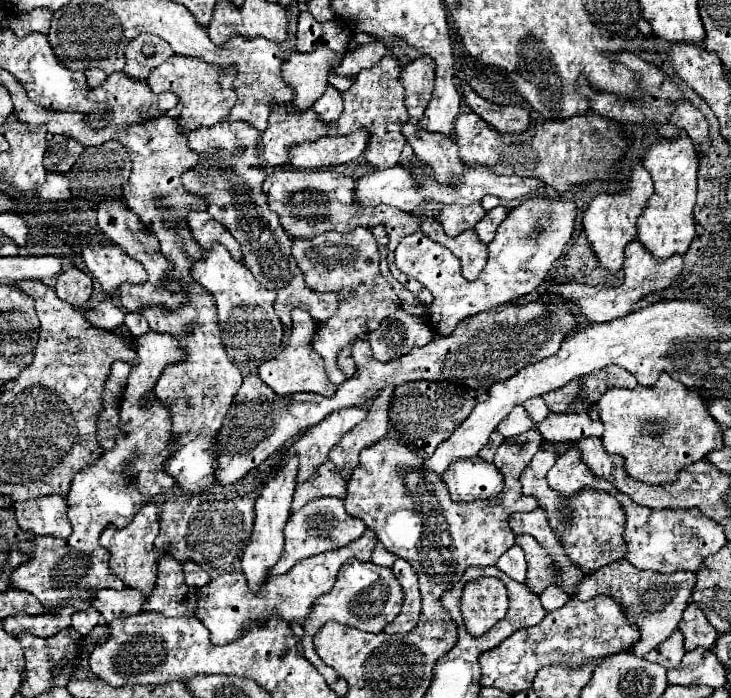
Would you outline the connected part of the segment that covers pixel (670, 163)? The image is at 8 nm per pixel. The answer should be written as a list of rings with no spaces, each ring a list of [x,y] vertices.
[[[679,132],[675,138],[655,140],[645,156],[645,166],[651,172],[655,192],[649,196],[641,216],[637,218],[637,238],[647,246],[655,258],[669,258],[669,254],[685,254],[693,236],[695,220],[693,206],[697,194],[697,150],[687,134]]]

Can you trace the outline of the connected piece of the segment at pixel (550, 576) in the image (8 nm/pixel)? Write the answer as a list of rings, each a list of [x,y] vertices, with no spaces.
[[[519,536],[517,544],[525,552],[525,560],[529,566],[525,584],[531,588],[531,592],[539,594],[539,590],[555,584],[555,568],[551,556],[543,550],[543,546],[531,536]]]

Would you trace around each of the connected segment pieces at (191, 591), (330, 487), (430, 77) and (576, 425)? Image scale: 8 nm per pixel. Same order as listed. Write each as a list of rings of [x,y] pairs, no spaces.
[[[169,554],[159,558],[157,586],[153,594],[145,600],[143,610],[157,610],[167,616],[181,616],[181,612],[195,612],[195,588],[189,588],[183,582],[183,566]]]
[[[325,460],[307,482],[297,484],[295,496],[293,496],[293,504],[291,504],[291,512],[297,512],[307,502],[317,500],[321,496],[345,498],[345,494],[347,494],[345,488],[347,488],[347,484],[341,478],[341,474],[337,474],[335,464],[331,460]]]
[[[419,58],[401,70],[401,82],[405,86],[405,106],[411,118],[419,120],[429,104],[435,86],[435,62],[431,58]]]
[[[585,412],[549,414],[549,418],[539,422],[537,428],[547,442],[577,442],[587,436],[603,434],[603,424],[599,420],[587,420]]]

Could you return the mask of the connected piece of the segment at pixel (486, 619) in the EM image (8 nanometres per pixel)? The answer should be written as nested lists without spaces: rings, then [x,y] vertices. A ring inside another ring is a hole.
[[[477,578],[463,588],[461,616],[475,638],[493,628],[507,614],[507,590],[499,578]]]

